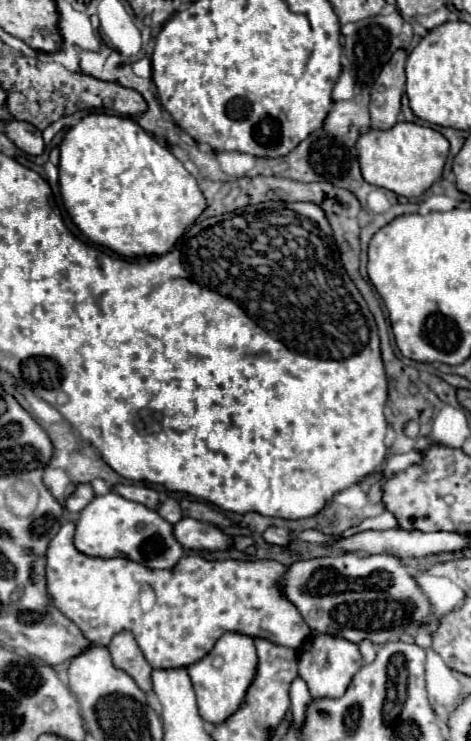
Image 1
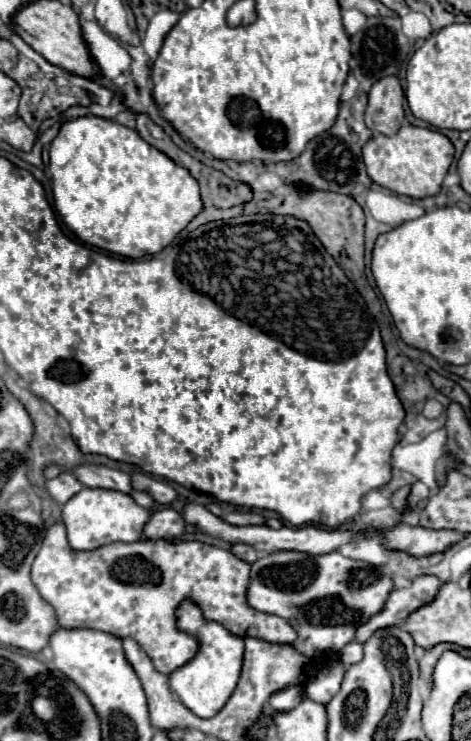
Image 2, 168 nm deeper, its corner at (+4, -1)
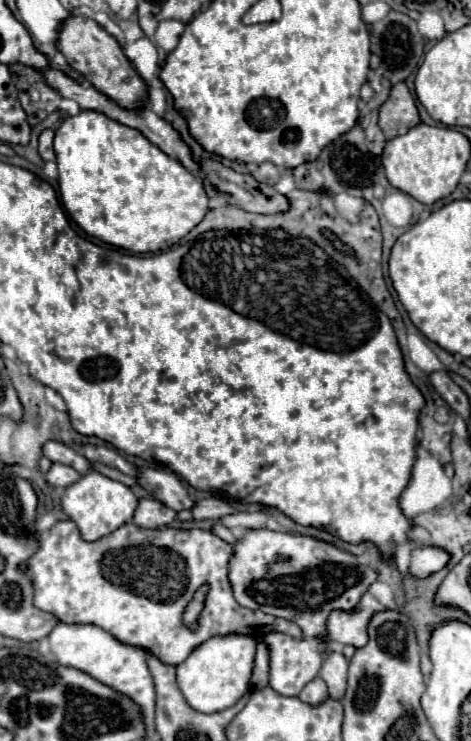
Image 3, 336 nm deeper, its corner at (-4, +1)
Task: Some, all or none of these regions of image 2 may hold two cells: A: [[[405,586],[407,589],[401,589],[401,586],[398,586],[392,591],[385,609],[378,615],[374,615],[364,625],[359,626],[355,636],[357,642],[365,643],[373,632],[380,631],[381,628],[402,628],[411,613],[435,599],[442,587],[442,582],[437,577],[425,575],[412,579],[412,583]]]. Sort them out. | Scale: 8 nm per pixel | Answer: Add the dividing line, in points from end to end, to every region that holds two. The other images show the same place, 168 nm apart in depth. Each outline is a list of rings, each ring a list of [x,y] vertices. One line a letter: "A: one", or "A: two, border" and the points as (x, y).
A: one

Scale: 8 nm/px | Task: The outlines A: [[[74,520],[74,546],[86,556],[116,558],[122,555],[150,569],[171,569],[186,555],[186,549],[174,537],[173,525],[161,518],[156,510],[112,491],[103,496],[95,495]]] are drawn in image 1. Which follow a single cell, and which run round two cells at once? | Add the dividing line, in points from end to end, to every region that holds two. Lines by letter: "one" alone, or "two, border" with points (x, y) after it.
A: one

